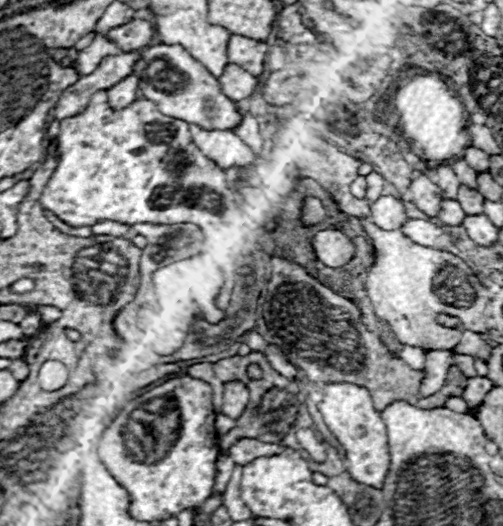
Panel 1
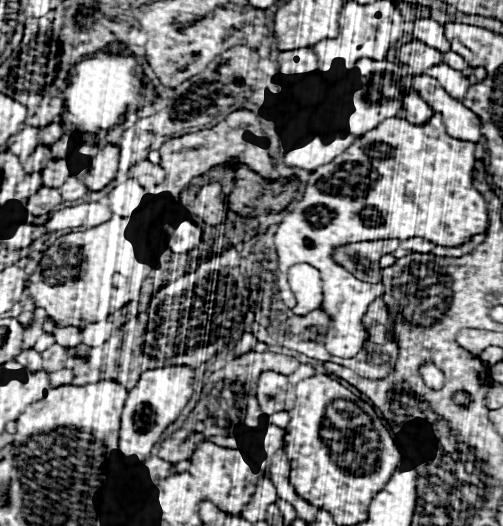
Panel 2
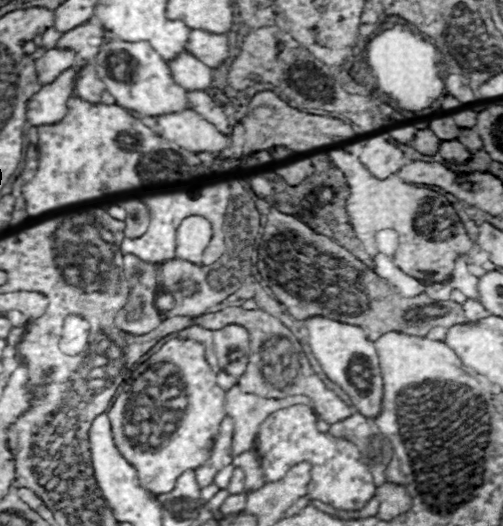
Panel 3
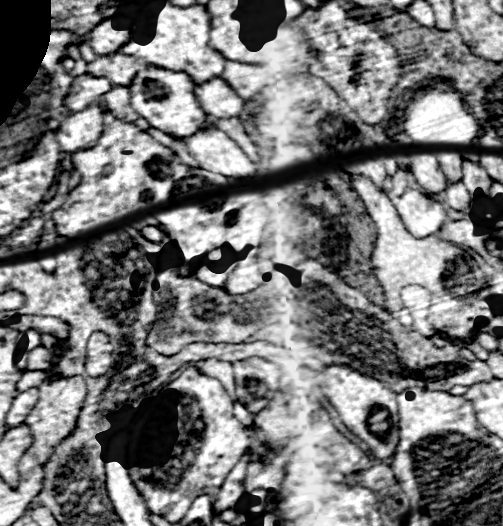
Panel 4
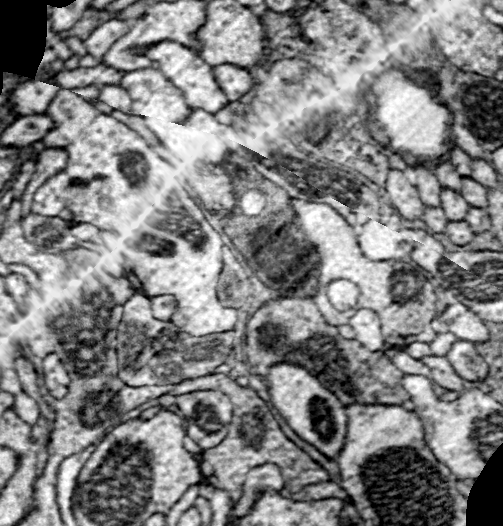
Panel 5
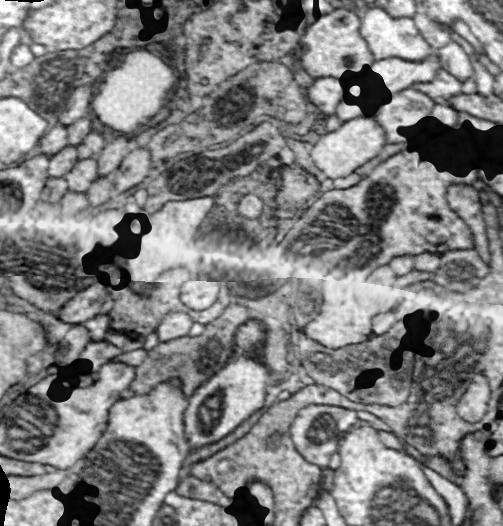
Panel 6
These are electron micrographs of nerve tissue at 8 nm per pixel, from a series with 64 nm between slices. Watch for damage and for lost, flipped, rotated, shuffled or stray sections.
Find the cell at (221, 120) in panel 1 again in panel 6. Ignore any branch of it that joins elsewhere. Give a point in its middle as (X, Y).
(403, 117)

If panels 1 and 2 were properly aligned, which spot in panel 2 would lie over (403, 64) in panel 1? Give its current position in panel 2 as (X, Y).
(127, 49)

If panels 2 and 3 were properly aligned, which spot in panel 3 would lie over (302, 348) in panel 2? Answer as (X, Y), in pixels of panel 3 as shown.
(201, 305)

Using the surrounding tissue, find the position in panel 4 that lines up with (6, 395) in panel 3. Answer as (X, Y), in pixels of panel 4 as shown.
(25, 417)

